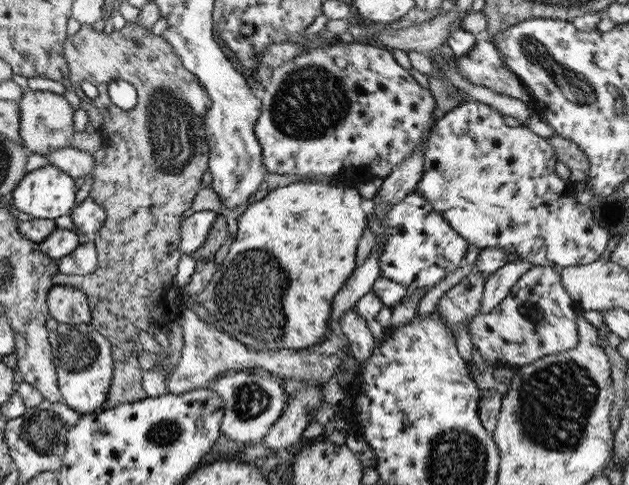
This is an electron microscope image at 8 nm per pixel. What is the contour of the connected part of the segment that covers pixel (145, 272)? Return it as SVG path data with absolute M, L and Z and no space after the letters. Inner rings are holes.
M127 23L120 30L109 34L96 32L89 25L80 25L80 29L63 42L63 55L68 67L67 78L71 87L83 104L95 108L101 116L101 132L110 140L106 146L112 150L105 154L104 164L124 164L123 177L118 184L100 182L100 168L93 168L90 197L105 214L104 222L98 232L91 237L96 247L96 270L84 276L54 273L52 285L73 287L80 290L87 299L91 310L90 326L94 327L111 345L125 347L126 342L135 342L140 330L148 330L150 322L166 330L166 326L183 307L180 290L175 284L176 265L180 257L178 242L180 236L180 217L184 210L191 207L194 195L201 189L200 178L207 170L208 147L204 138L203 118L210 106L210 99L198 79L188 72L175 56L171 46L162 36ZM113 80L123 80L136 89L136 106L122 110L110 102L106 87ZM80 82L90 82L96 87L98 95L88 99L80 89Z

